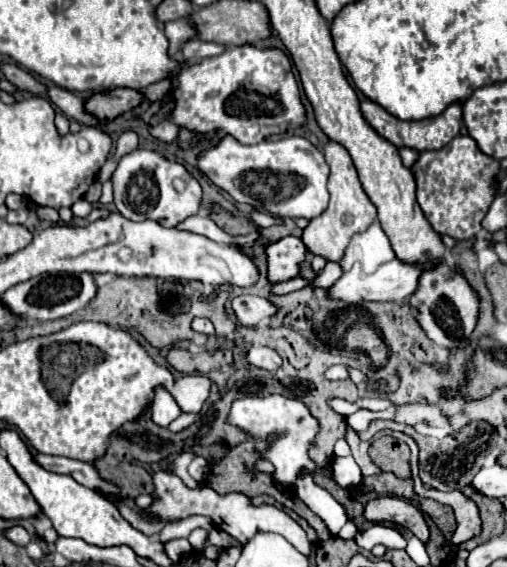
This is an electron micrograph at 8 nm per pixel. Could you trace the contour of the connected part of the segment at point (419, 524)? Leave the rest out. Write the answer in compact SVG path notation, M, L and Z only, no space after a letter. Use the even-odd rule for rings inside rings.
M377 496L365 504L363 512L365 520L371 522L391 522L411 530L421 542L429 538L429 526L423 514L409 502L395 498L395 496Z

